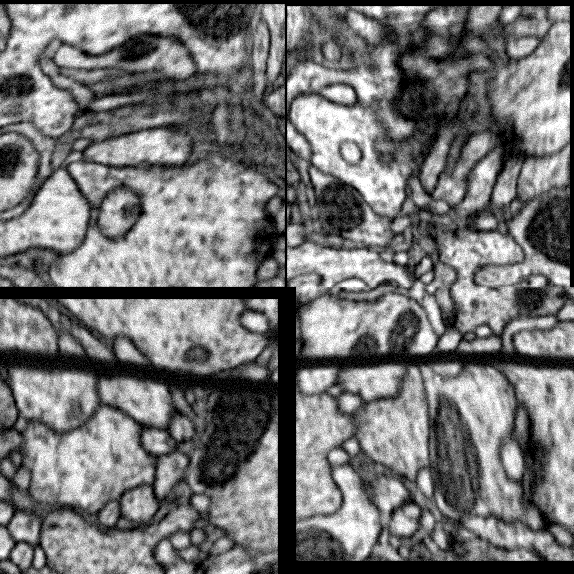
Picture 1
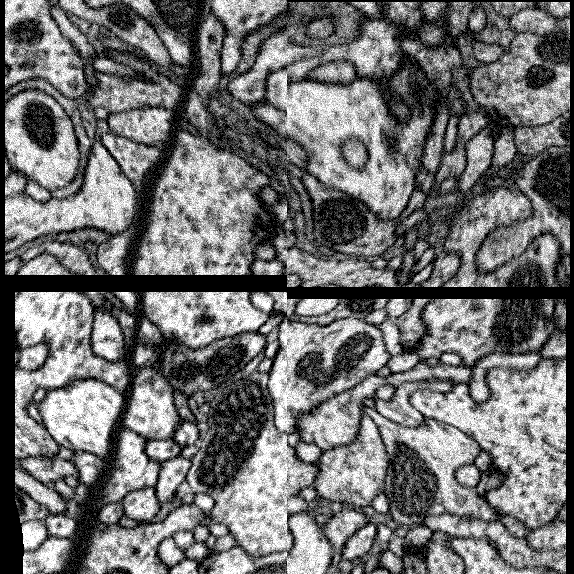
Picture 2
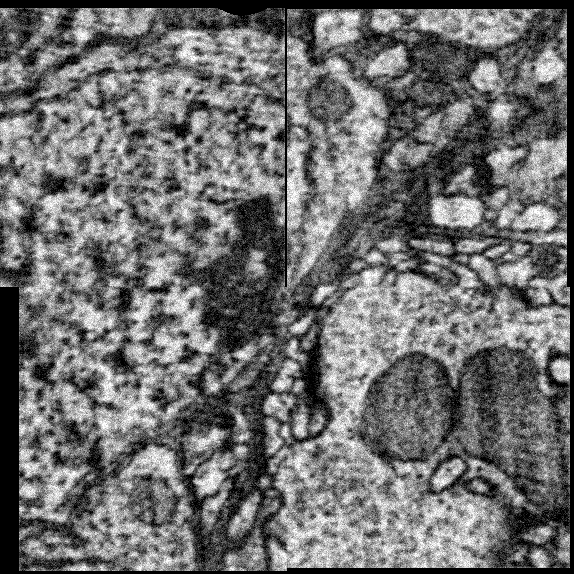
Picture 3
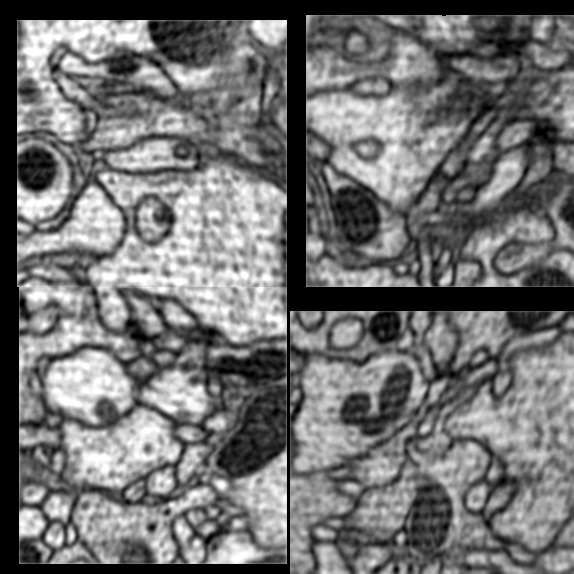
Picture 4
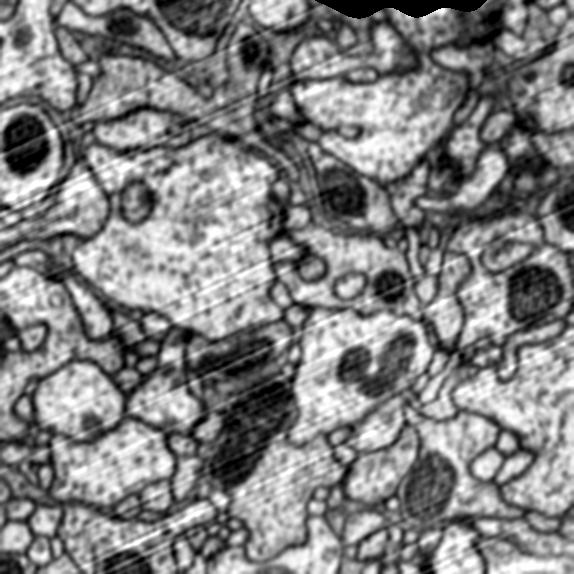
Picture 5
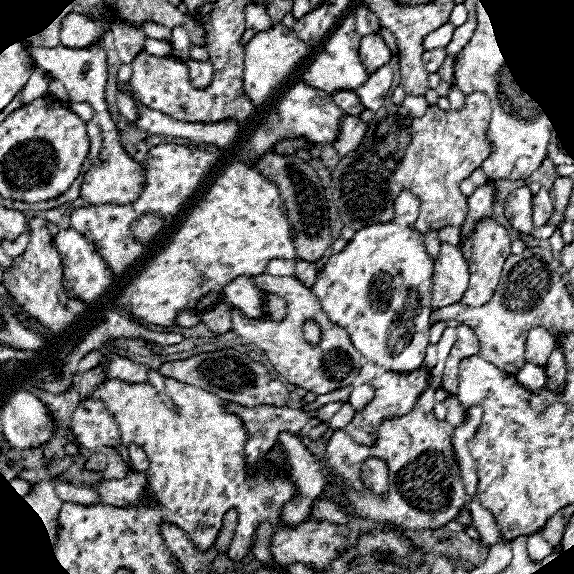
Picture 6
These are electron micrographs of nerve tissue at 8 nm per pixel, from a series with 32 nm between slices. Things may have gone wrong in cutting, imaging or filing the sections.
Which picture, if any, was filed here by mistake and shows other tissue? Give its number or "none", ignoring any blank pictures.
3

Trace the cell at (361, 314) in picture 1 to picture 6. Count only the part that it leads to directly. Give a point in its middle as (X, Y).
(379, 290)

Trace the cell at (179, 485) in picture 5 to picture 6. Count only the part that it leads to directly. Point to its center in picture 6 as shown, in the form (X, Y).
(373, 95)

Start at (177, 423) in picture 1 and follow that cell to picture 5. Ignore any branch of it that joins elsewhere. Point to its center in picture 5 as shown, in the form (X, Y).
(206, 432)

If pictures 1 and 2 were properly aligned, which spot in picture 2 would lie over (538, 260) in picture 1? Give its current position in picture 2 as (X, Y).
(549, 214)

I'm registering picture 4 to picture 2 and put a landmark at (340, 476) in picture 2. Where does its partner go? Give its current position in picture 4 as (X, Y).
(372, 513)

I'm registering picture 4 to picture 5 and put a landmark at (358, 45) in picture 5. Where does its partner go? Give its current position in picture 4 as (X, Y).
(369, 51)

